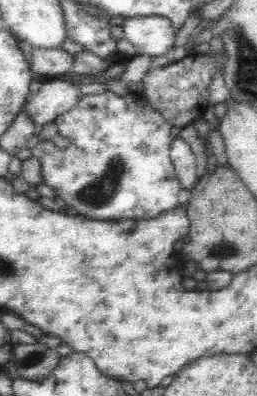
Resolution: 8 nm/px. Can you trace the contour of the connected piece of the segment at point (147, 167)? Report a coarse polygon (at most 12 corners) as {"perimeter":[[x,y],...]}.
{"perimeter":[[143,92],[79,94],[39,141],[81,216],[178,205],[172,124]]}

